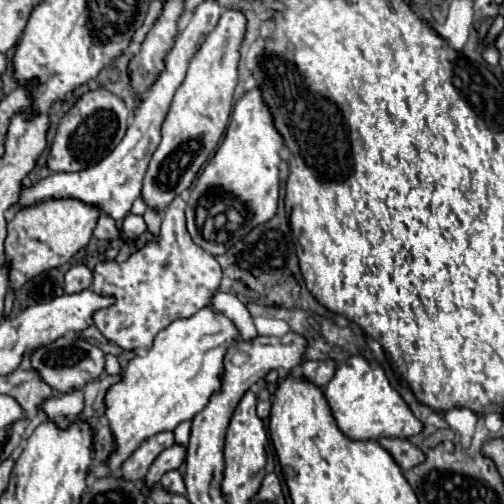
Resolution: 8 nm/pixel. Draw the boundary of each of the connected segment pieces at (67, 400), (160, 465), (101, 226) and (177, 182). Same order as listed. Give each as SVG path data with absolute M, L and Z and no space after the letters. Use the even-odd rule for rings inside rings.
M77 390L77 392L61 392L59 398L45 400L45 404L41 404L41 410L45 412L45 416L51 422L57 424L57 428L65 430L83 412L83 404L85 404L83 390Z
M175 444L175 446L171 446L171 448L167 448L165 452L161 452L159 458L157 458L157 460L153 462L153 466L149 468L147 476L143 478L143 486L145 486L145 488L151 488L153 484L159 484L159 480L161 480L161 476L163 476L165 472L179 468L181 462L185 460L185 452L187 452L187 450L185 450L183 446L179 446L179 444Z
M101 214L99 220L97 220L97 226L95 226L95 238L107 238L107 240L115 240L119 230L117 226L113 224L113 218L107 216L107 214Z
M225 10L215 30L201 44L197 54L191 58L187 78L177 88L169 114L163 122L163 138L157 146L149 170L143 180L143 200L155 210L163 210L177 194L191 186L193 178L217 150L221 136L227 128L229 114L233 108L233 90L237 86L237 64L239 46L245 38L247 18L241 10Z

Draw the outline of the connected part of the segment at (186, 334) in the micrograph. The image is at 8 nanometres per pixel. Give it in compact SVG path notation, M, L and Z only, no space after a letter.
M203 308L195 316L175 320L161 330L145 356L129 360L123 376L105 394L105 416L113 432L117 448L105 460L107 470L113 474L137 450L137 446L165 430L175 430L177 424L191 420L209 396L219 390L219 376L223 374L223 356L231 342L239 338L237 328L223 314Z

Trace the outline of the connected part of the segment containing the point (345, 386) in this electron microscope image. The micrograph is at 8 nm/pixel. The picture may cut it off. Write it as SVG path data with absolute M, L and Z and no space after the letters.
M351 356L343 364L337 364L335 376L325 386L323 396L339 430L351 440L375 440L381 436L409 438L423 430L423 424L413 416L397 390L391 388L383 368L371 368L363 356Z

